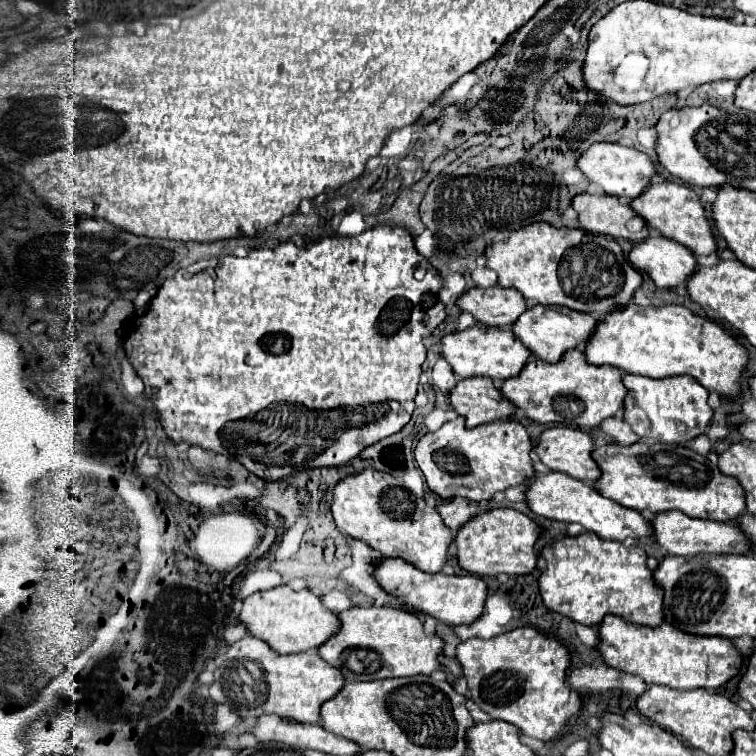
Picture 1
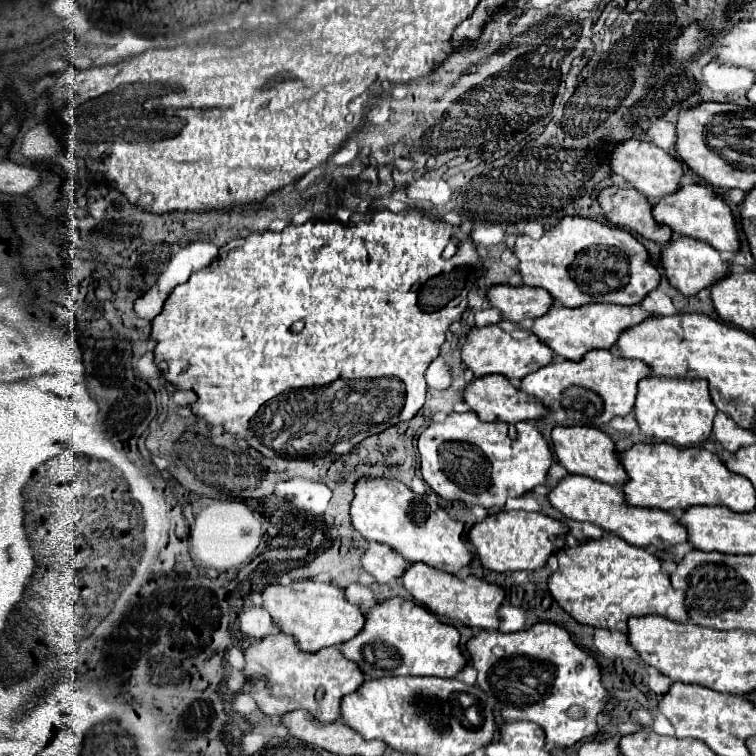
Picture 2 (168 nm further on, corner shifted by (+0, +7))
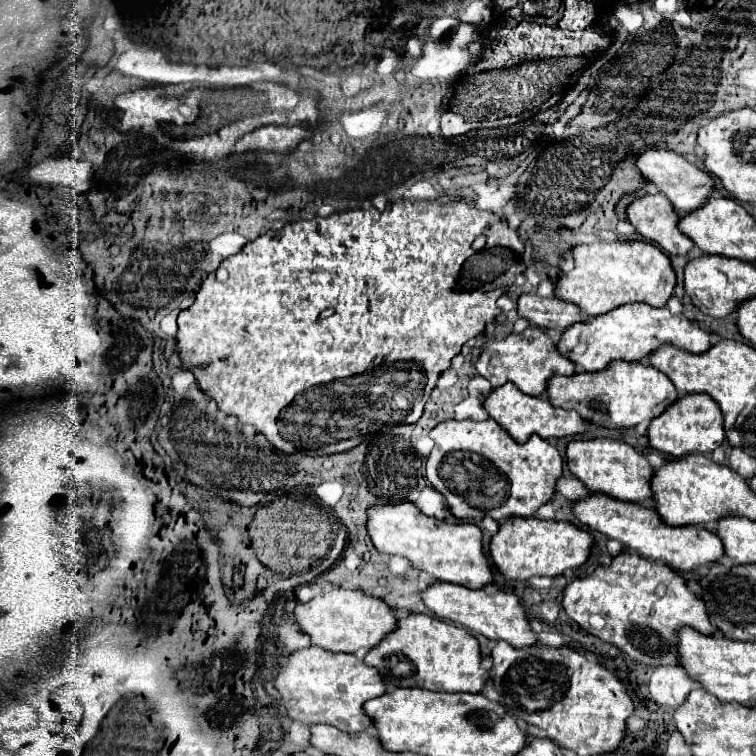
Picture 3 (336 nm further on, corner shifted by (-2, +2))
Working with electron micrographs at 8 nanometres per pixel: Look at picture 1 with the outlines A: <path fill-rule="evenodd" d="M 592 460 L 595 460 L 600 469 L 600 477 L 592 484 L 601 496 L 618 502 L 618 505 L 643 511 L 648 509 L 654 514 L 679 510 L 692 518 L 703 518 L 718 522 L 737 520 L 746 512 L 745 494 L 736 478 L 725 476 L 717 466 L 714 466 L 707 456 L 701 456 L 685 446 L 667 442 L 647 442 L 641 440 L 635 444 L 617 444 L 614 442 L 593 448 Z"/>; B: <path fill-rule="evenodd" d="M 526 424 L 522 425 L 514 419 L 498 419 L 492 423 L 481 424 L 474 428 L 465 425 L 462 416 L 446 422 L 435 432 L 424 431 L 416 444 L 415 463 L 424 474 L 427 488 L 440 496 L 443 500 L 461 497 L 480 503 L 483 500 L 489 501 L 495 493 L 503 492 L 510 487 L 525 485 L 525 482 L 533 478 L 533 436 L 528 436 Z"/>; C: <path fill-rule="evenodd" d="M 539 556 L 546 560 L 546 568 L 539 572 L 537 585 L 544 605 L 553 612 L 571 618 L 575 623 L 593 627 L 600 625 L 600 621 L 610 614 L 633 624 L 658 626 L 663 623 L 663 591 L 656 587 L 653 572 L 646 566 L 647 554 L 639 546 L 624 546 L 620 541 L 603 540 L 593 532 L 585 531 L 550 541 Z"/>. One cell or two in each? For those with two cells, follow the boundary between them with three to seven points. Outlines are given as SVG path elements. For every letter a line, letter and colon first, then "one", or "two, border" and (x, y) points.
A: one
B: one
C: one

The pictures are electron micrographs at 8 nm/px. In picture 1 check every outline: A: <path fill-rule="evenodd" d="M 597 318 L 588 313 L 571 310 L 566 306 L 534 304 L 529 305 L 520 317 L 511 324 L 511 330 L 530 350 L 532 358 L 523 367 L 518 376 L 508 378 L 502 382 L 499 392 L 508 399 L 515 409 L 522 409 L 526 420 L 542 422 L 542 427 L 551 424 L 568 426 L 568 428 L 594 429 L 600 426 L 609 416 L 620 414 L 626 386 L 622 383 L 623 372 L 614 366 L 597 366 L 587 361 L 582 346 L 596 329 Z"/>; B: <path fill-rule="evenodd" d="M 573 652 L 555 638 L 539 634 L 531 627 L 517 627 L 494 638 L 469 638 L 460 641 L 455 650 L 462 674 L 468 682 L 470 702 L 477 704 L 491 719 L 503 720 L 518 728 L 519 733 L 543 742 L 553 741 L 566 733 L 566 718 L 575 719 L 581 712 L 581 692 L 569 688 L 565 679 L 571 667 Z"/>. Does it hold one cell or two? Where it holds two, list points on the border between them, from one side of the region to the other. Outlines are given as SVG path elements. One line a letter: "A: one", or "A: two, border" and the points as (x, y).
A: two, border (581, 348), (576, 346), (568, 349), (555, 362), (545, 362), (539, 358), (532, 358)
B: one

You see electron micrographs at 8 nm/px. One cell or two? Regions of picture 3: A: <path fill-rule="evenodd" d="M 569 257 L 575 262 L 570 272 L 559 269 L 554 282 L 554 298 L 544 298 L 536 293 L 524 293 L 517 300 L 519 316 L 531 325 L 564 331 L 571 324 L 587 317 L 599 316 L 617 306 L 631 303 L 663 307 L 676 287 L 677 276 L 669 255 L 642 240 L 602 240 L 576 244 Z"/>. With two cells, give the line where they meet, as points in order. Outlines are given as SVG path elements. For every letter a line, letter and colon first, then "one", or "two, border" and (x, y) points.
A: two, border (555, 297), (573, 303), (586, 317)

